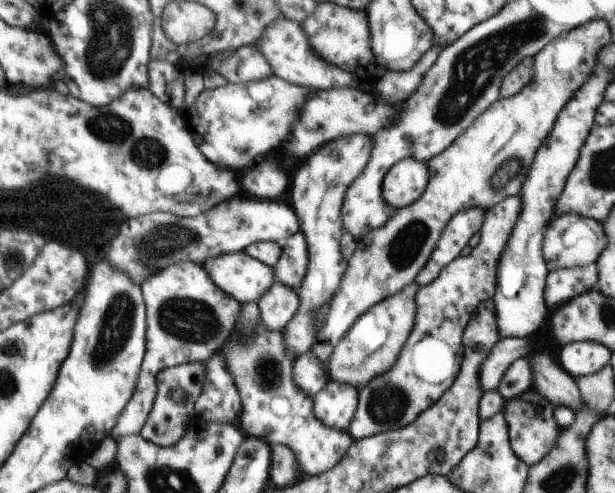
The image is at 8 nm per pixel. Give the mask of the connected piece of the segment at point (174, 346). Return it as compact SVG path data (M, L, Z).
M189 260L175 262L147 276L141 288L143 294L147 294L149 344L146 345L138 388L119 416L118 425L110 432L114 439L141 433L143 425L149 420L154 401L157 400L157 382L161 373L170 367L205 362L213 358L226 345L241 312L241 303L219 287L211 278L209 271L203 270L199 264L193 264Z

